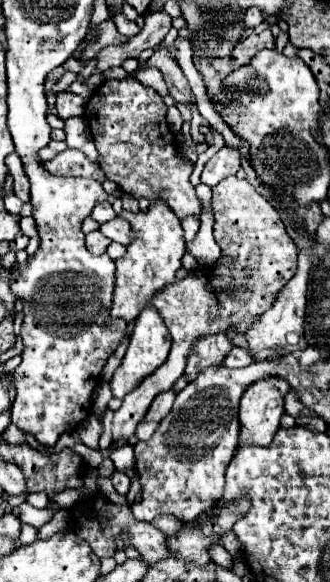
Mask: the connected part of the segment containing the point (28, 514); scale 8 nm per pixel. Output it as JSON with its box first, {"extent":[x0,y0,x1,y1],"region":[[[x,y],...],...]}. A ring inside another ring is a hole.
{"extent":[19,502,60,528],"region":[[[26,502],[19,507],[21,510],[19,515],[20,522],[23,524],[32,524],[32,526],[38,526],[38,528],[44,526],[46,522],[50,522],[56,512],[60,512],[60,508],[54,508],[54,506],[44,508],[44,510],[38,510],[38,508],[32,508],[32,506],[26,504]]]}

